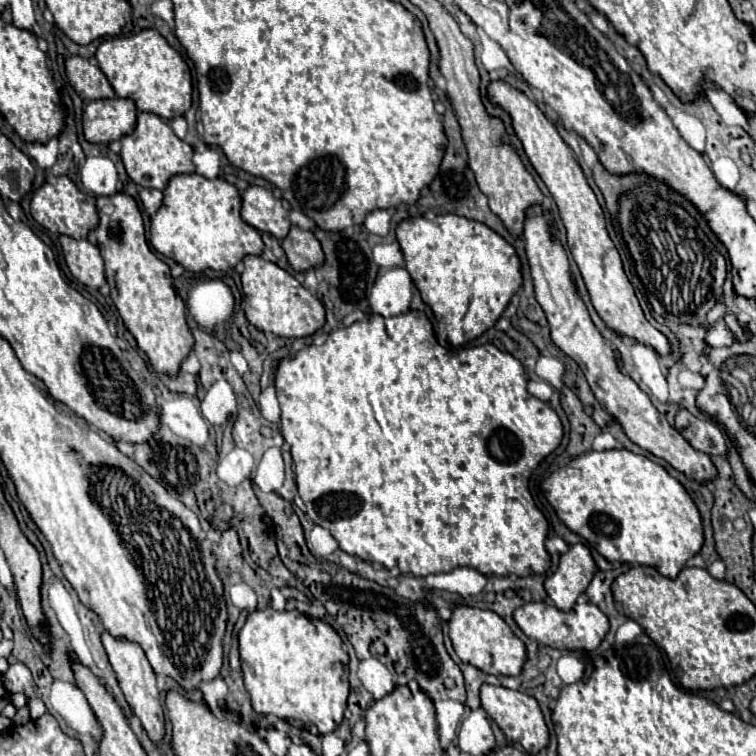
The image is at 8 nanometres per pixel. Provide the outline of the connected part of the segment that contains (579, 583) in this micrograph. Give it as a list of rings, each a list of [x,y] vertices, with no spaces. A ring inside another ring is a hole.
[[[581,542],[579,544],[573,544],[573,546],[569,546],[569,552],[561,556],[561,562],[559,562],[557,572],[551,574],[545,580],[545,590],[551,596],[551,600],[555,602],[555,606],[559,610],[565,610],[567,612],[567,610],[573,608],[573,604],[577,602],[577,598],[587,590],[587,586],[593,580],[595,572],[597,572],[597,564],[595,564],[589,548],[585,544],[581,544]]]

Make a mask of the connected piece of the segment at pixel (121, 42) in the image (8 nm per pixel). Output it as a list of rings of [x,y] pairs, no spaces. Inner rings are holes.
[[[141,30],[139,34],[103,40],[95,58],[111,82],[115,94],[135,100],[139,110],[171,120],[183,116],[191,108],[193,82],[189,66],[157,30]]]

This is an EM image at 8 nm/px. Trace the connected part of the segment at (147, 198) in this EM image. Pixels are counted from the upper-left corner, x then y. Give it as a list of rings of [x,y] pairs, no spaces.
[[[141,188],[139,190],[139,198],[143,202],[143,208],[149,216],[153,216],[161,204],[163,204],[163,192],[161,190],[155,190],[155,188]]]

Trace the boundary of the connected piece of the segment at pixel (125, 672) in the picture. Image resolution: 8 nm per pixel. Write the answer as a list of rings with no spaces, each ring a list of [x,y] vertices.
[[[103,632],[101,636],[105,652],[109,656],[109,662],[117,674],[117,682],[133,710],[133,714],[141,720],[141,726],[145,728],[145,732],[149,734],[149,740],[155,746],[161,746],[163,738],[165,738],[165,716],[163,716],[163,708],[161,708],[161,700],[159,700],[159,690],[155,684],[155,674],[153,668],[149,664],[149,660],[145,658],[145,654],[141,652],[139,644],[127,642],[127,640],[117,640],[113,636],[109,636],[107,632]]]

